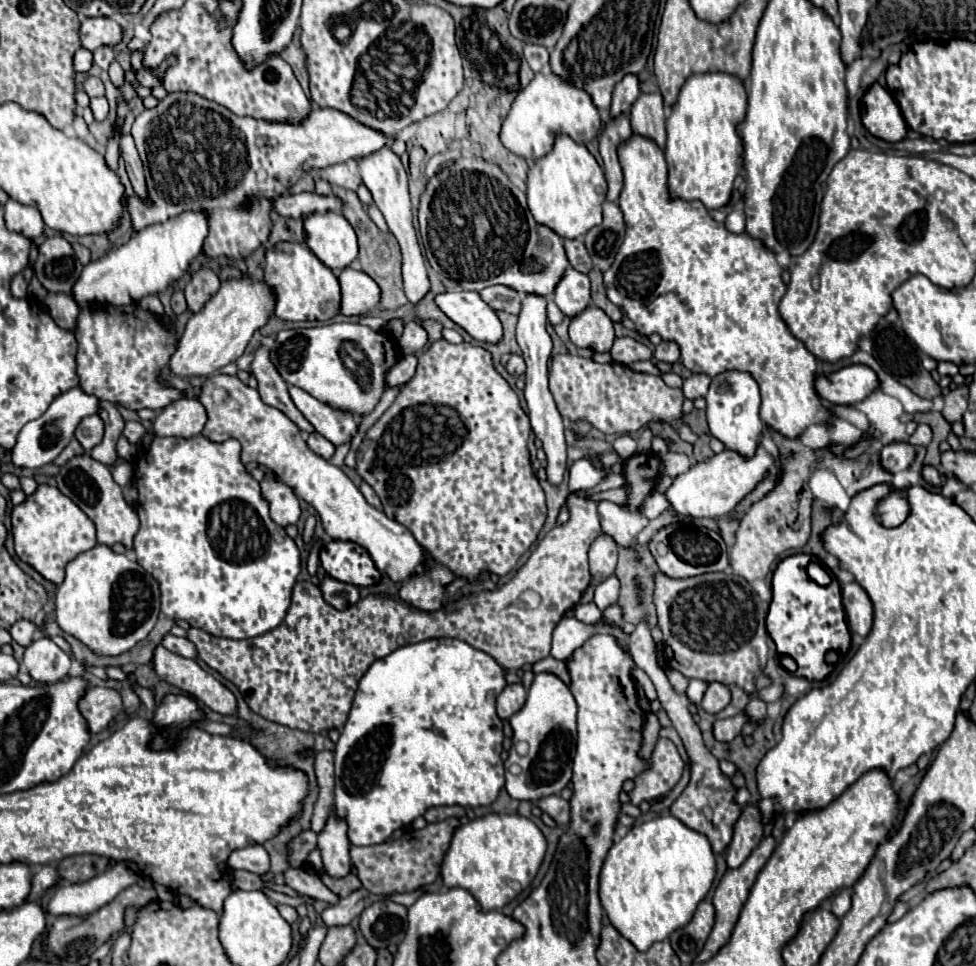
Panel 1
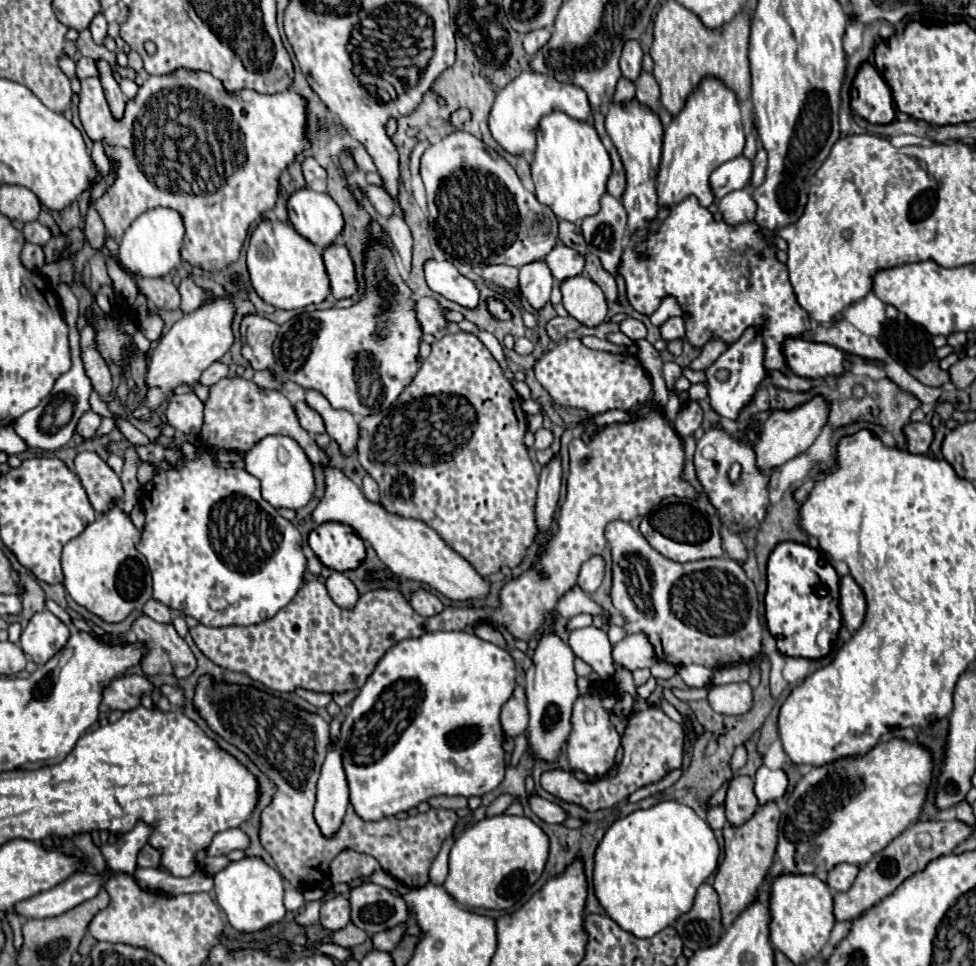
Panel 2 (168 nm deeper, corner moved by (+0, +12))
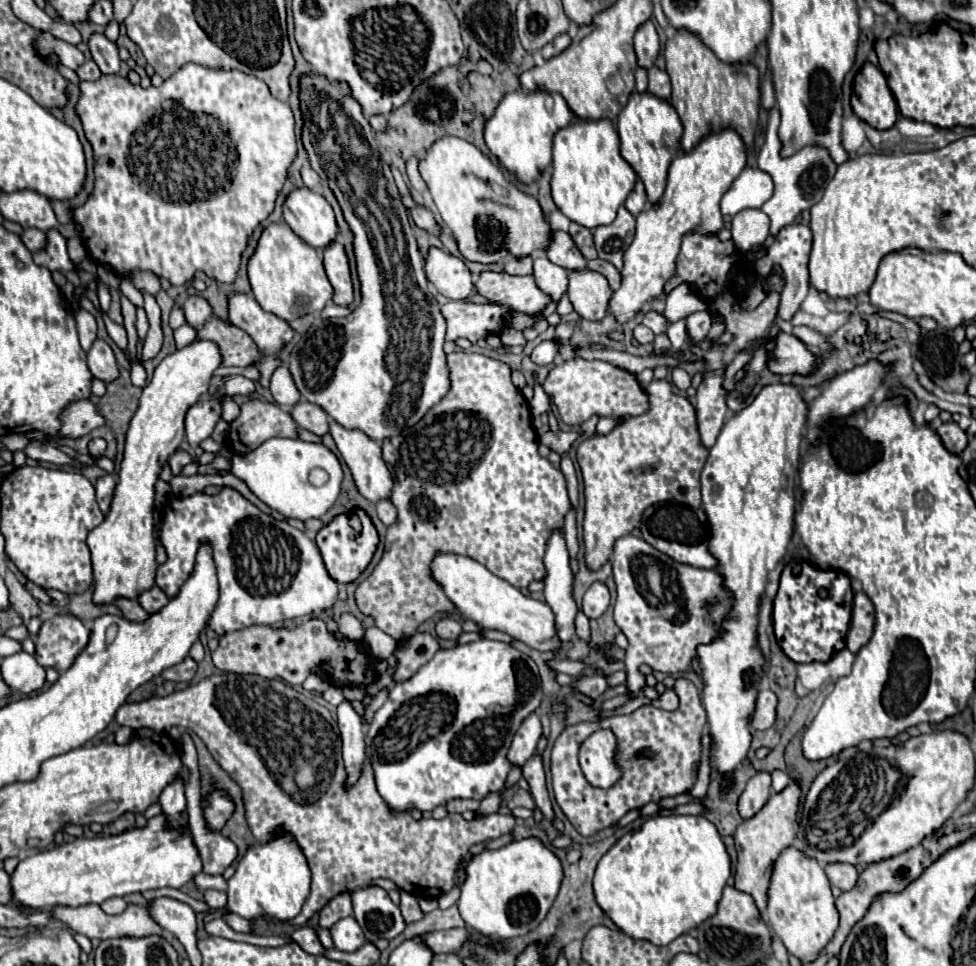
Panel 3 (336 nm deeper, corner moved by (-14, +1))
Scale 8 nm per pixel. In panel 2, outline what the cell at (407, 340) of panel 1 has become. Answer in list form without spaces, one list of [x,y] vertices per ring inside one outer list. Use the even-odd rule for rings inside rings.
[[[430,296],[420,298],[416,304],[416,310],[418,310],[418,320],[424,334],[436,334],[448,326],[446,310],[434,298]]]

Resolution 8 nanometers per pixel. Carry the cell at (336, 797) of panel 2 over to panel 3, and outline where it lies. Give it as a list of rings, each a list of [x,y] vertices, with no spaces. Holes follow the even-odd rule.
[[[348,701],[338,705],[338,727],[342,737],[342,759],[346,767],[346,783],[344,787],[356,785],[364,769],[364,725],[362,717],[350,707]]]

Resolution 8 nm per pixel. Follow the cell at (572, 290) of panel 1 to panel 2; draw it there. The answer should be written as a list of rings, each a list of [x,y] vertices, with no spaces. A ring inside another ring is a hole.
[[[558,242],[550,252],[548,256],[544,258],[548,268],[552,270],[552,276],[562,282],[570,276],[578,276],[584,272],[584,258],[574,252],[572,248],[566,248],[562,242]]]

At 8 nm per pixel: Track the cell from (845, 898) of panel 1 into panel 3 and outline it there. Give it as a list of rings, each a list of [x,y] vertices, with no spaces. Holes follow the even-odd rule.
[[[832,863],[832,865],[826,865],[826,875],[830,879],[830,883],[842,891],[850,891],[856,887],[858,883],[858,869],[848,865],[848,863]]]

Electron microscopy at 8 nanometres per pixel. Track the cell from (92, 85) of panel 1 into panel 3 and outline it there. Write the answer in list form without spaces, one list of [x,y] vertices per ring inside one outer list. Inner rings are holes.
[[[86,61],[84,65],[80,65],[78,69],[76,69],[76,75],[82,79],[82,81],[98,81],[100,79],[100,69],[98,69],[98,65],[94,63],[94,61]]]

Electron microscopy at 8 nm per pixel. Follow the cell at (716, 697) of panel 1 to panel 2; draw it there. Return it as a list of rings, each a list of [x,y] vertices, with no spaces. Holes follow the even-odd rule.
[[[748,682],[714,686],[708,694],[708,702],[720,714],[740,716],[752,708],[752,688]]]

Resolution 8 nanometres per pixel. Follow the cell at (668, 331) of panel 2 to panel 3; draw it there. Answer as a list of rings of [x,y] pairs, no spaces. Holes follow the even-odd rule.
[[[700,311],[700,313],[694,313],[686,319],[686,331],[688,331],[688,337],[692,341],[704,341],[708,329],[712,325],[712,319],[710,319],[710,313],[708,311]]]

